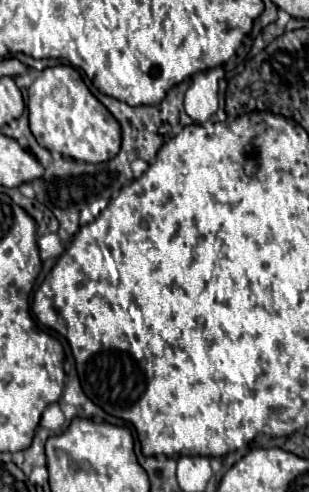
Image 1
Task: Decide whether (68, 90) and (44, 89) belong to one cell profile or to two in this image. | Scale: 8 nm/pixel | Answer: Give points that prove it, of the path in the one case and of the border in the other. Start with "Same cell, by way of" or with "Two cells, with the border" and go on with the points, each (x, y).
Same cell, by way of (55, 81)

